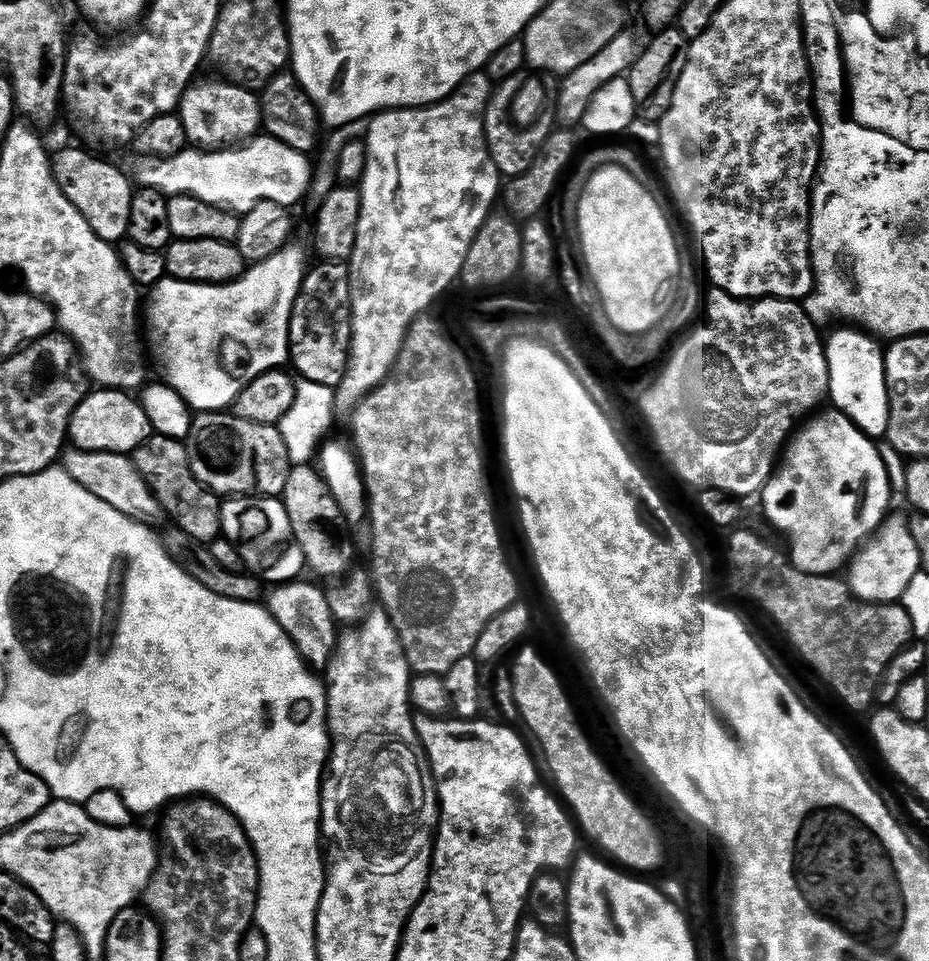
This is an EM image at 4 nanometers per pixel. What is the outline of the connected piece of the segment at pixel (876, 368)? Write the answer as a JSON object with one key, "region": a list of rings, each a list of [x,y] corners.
{"region":[[[844,326],[841,332],[827,337],[828,353],[828,396],[833,400],[835,411],[843,412],[852,419],[861,432],[873,438],[884,438],[888,435],[888,387],[884,373],[884,353],[879,339],[873,338],[867,331],[857,330],[852,326]]]}

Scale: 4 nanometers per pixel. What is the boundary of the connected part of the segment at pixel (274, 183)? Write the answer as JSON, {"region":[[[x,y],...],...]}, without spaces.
{"region":[[[267,134],[257,135],[255,138],[227,150],[185,150],[174,158],[158,160],[144,158],[136,168],[134,180],[140,188],[153,188],[171,198],[174,196],[193,196],[214,208],[224,208],[230,212],[243,214],[254,210],[262,202],[274,202],[283,208],[291,209],[304,196],[308,188],[308,179],[312,172],[308,169],[309,157],[305,153],[294,150],[273,136]]]}

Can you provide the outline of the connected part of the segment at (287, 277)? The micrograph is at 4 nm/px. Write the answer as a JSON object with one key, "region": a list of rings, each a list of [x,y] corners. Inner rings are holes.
{"region":[[[289,242],[283,248],[277,250],[270,258],[266,258],[260,264],[253,264],[251,267],[235,280],[230,280],[223,284],[210,283],[188,283],[187,280],[177,280],[173,278],[165,278],[156,283],[151,289],[152,301],[146,304],[146,344],[150,349],[150,356],[156,359],[158,367],[164,371],[162,377],[163,383],[179,394],[190,409],[197,413],[201,412],[223,412],[231,409],[236,403],[238,394],[242,394],[242,390],[246,386],[250,386],[250,382],[254,382],[254,378],[258,378],[267,372],[275,372],[283,369],[290,360],[290,349],[288,346],[288,327],[290,326],[290,318],[294,310],[294,302],[300,293],[300,287],[304,281],[304,277],[310,267],[308,256],[304,253],[304,248],[295,242]]]}

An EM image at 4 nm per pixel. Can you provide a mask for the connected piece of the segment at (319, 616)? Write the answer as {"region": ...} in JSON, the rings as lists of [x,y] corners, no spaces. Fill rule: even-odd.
{"region":[[[289,582],[273,587],[268,596],[268,613],[276,619],[278,626],[295,642],[297,650],[313,669],[324,670],[332,663],[338,647],[338,625],[325,596],[325,589],[315,588],[312,584]]]}

